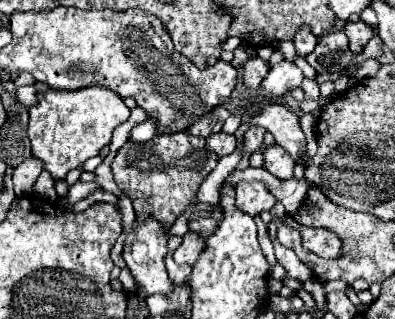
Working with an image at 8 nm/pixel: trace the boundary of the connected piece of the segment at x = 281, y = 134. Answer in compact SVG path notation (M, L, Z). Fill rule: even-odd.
M266 104L262 106L256 114L252 114L236 132L238 140L238 152L242 152L244 146L244 132L250 126L262 126L266 132L270 132L280 148L284 148L294 160L298 160L304 154L306 148L306 138L304 132L300 130L298 114L290 110L284 104Z

